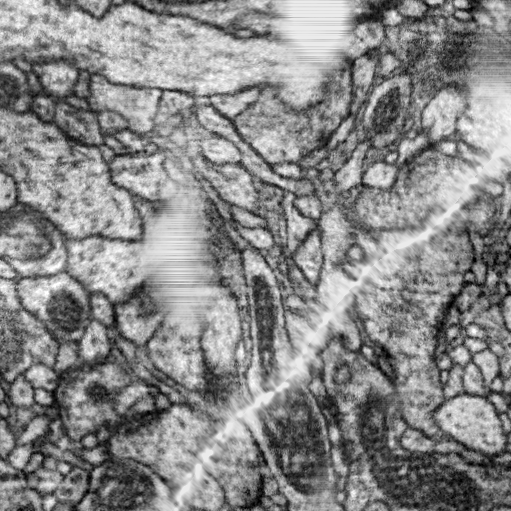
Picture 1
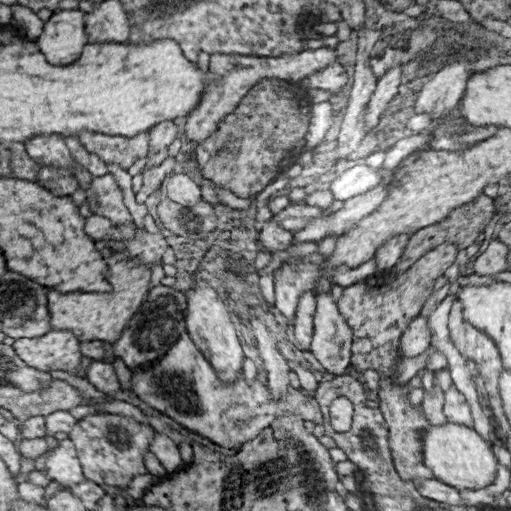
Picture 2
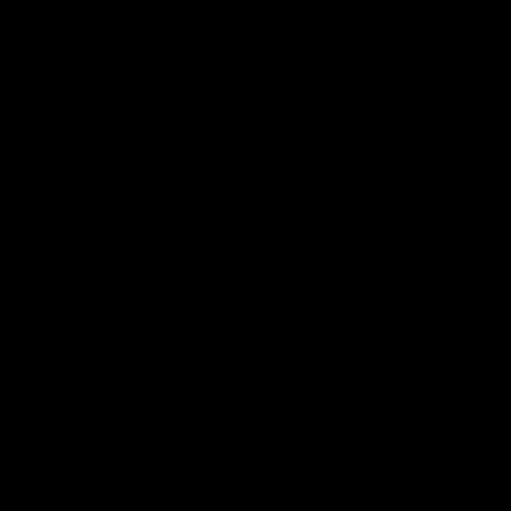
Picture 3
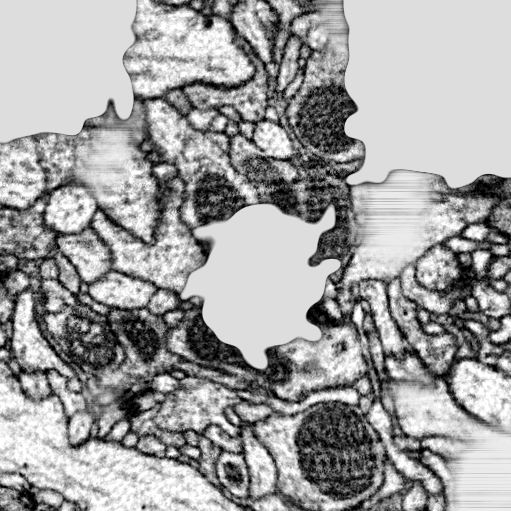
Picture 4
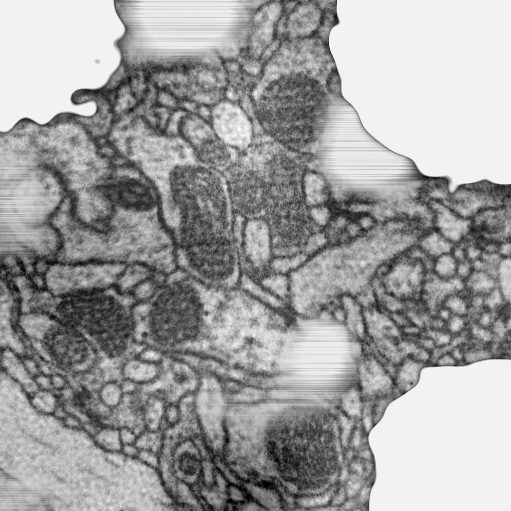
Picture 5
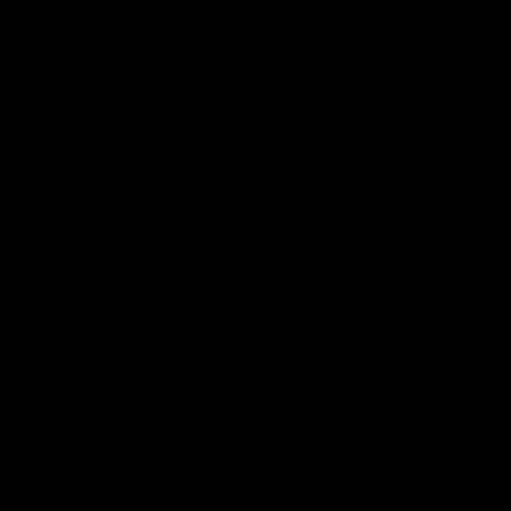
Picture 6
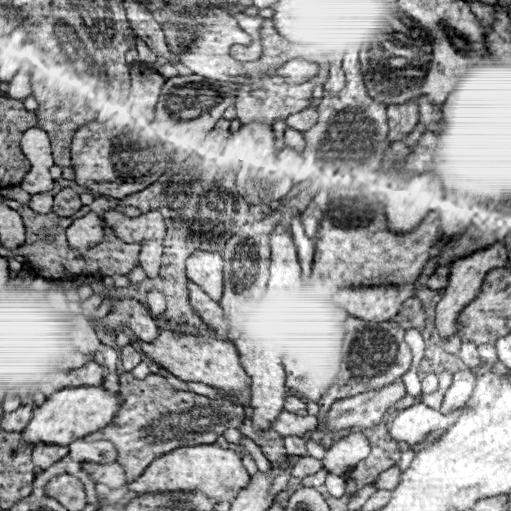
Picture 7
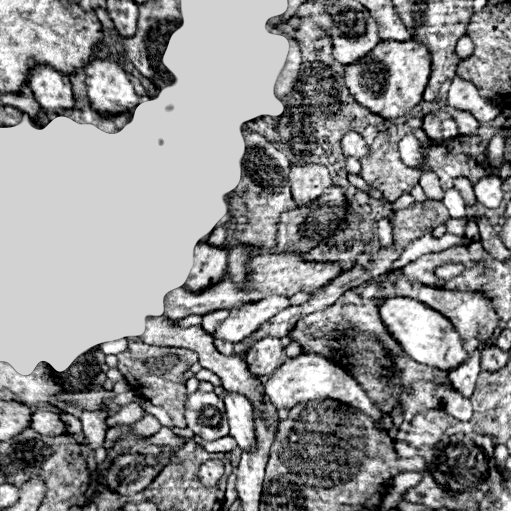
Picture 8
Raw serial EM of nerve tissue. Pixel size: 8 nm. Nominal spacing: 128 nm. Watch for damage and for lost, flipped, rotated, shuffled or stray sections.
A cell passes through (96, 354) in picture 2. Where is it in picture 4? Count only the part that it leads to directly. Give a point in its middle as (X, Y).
(163, 301)

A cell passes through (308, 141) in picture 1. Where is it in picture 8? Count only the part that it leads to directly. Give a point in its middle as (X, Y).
(392, 78)

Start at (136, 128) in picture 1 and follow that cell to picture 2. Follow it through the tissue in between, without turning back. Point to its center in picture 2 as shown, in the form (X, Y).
(127, 151)

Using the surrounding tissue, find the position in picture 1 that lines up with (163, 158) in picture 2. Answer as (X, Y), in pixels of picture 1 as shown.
(187, 114)

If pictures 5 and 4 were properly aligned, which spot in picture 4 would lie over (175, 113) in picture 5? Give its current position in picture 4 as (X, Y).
(209, 114)

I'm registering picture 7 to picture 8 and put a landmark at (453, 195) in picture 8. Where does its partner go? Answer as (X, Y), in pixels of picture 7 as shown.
(60, 268)

